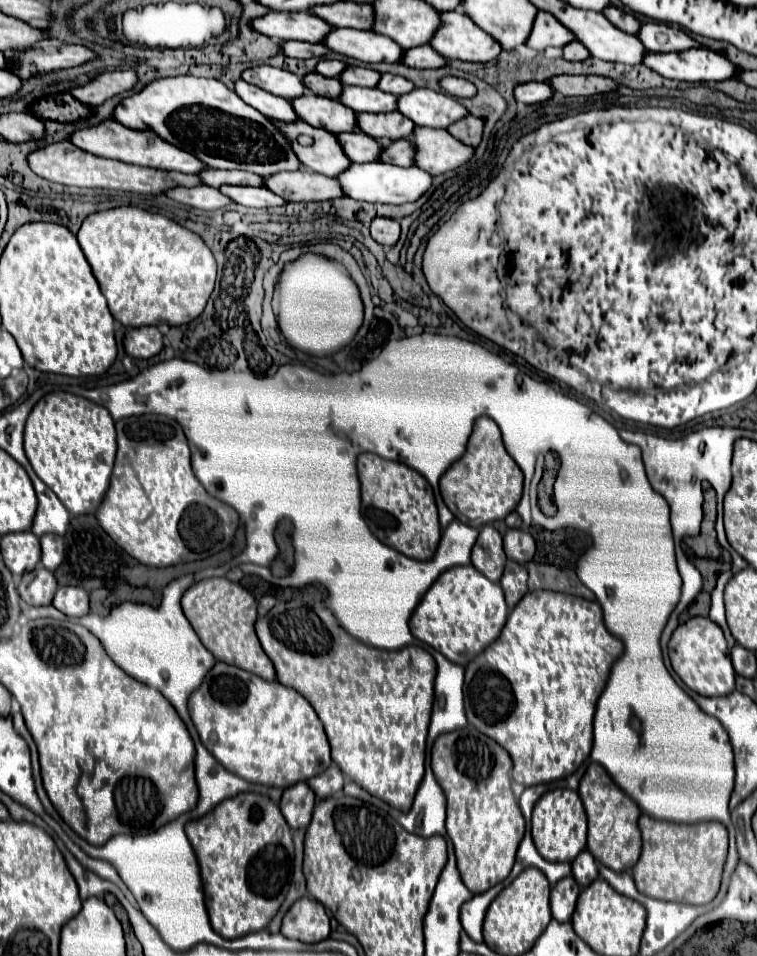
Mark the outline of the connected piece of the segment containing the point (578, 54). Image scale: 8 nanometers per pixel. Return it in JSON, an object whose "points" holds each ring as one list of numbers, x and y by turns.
{"points":[[571,41,569,45,563,47,563,57,565,57,567,61,585,61,585,59,591,57,591,55,589,55,587,47,585,47,581,41]]}

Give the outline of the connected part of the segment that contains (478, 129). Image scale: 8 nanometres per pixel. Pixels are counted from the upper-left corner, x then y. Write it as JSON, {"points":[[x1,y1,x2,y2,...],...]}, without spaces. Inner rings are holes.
{"points":[[469,115,467,119,461,119,457,123,453,123,447,129,455,139,459,139,461,143,467,143,471,147,477,147,481,143,481,133,483,133,483,121,475,115]]}

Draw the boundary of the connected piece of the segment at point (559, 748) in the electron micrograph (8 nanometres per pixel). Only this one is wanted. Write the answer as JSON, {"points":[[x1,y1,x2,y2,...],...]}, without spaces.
{"points":[[553,591,527,593,523,603,511,611,499,639,465,669,467,719,511,755,517,783,531,787,569,777,591,753,595,703,605,689,611,665,621,653,623,641,605,629,599,603]]}

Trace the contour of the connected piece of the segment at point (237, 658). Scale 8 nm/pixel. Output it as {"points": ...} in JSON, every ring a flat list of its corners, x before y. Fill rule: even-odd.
{"points":[[225,577,203,579,191,585,183,599,181,607,189,623,193,625,195,633,203,641,203,645,219,659,229,665,237,665,263,677,265,681,275,681,275,667,271,659,265,655,257,635,255,635,255,621,257,621,257,603,255,597,243,589,239,583,233,583]]}

